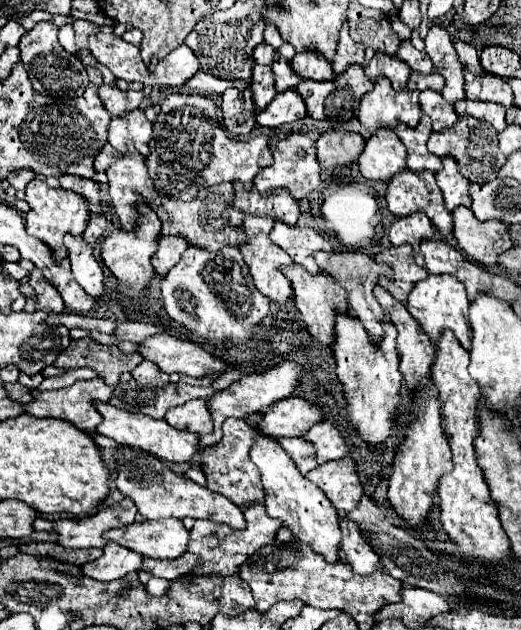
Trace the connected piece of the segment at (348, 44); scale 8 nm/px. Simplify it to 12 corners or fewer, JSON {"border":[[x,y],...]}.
{"border":[[349,23],[341,27],[333,71],[339,75],[351,63],[365,65],[365,47],[349,35]]}

